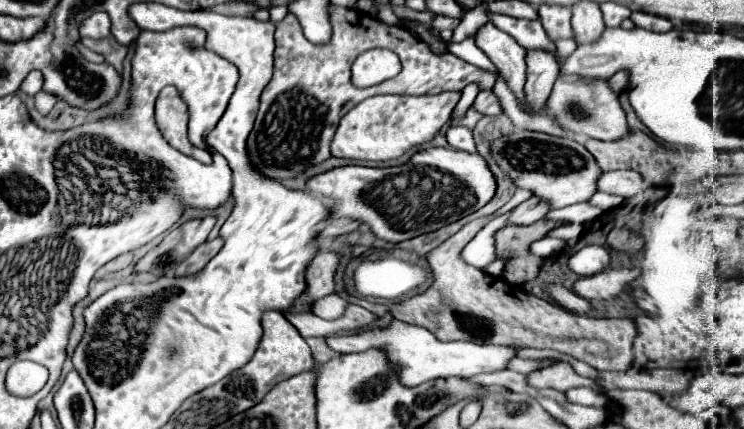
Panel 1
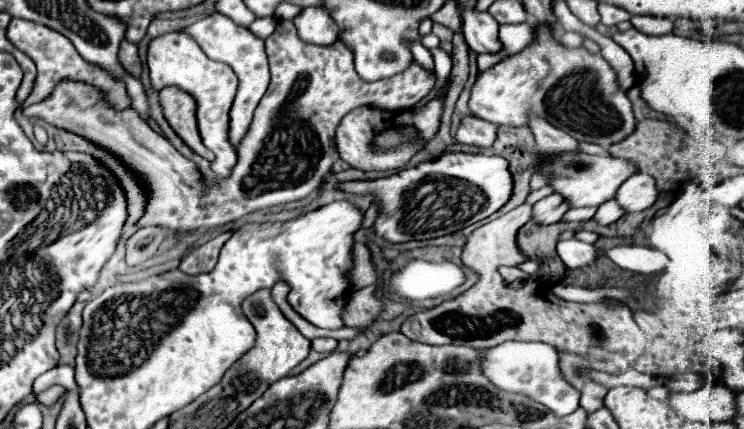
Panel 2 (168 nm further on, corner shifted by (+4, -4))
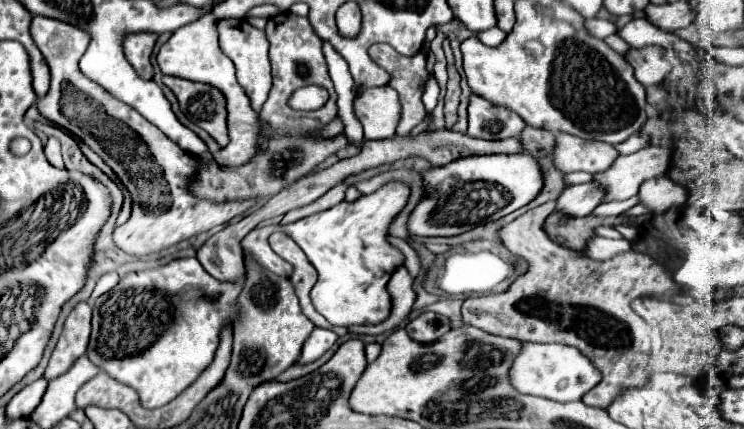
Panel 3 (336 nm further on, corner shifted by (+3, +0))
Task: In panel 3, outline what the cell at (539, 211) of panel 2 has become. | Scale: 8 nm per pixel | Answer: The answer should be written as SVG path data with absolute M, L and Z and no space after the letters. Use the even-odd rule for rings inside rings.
M597 182L567 186L557 198L557 210L567 216L589 216L605 200L605 188Z

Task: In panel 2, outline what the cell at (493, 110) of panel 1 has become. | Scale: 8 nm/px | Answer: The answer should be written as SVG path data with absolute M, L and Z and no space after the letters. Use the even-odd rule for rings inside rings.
M540 26L536 44L478 76L468 104L474 116L490 120L492 124L526 126L528 114L536 114L572 138L604 148L630 136L636 124L630 100L626 92L616 86L616 74L608 62L602 56L590 54L586 48L568 50L560 46L554 34L544 26Z

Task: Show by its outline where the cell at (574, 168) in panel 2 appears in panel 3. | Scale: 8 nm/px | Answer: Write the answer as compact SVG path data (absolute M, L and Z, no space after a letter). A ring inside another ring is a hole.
M647 146L635 154L619 156L613 166L605 172L595 174L607 190L605 200L627 200L639 192L639 186L649 180L669 172L673 150L665 146Z

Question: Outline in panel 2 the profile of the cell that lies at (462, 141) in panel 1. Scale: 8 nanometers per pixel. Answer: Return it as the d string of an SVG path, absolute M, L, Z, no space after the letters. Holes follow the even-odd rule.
M470 114L470 116L462 118L454 142L466 144L466 146L476 146L476 148L490 148L494 138L496 138L496 124L490 124L490 122L480 120Z

